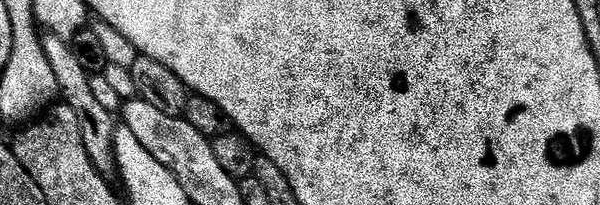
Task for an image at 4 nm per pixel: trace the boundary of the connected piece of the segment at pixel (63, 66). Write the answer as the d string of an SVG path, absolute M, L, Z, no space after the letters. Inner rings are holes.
M47 34L43 39L43 47L49 64L53 64L53 73L57 76L62 101L69 108L73 108L73 112L77 112L77 120L81 124L81 140L85 140L85 152L89 152L89 160L93 160L93 168L97 168L97 172L104 178L114 179L117 174L115 164L116 115L108 112L99 103L97 96L92 93L91 75L85 72L85 68L81 68L81 60L77 60L74 49L68 43L63 42L57 36Z

